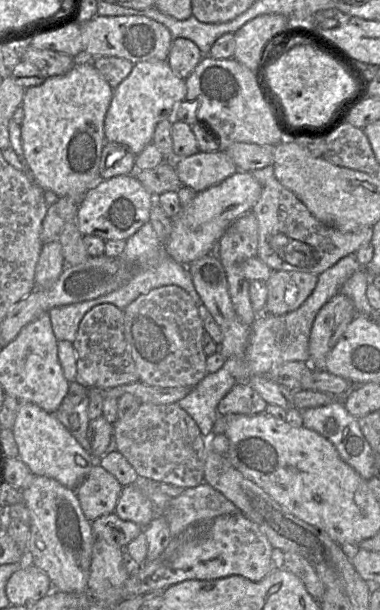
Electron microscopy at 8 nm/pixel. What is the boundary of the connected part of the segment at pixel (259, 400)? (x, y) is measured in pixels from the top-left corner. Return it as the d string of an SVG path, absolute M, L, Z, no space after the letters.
M235 384L219 401L217 411L227 414L257 414L264 412L266 401L248 384Z

